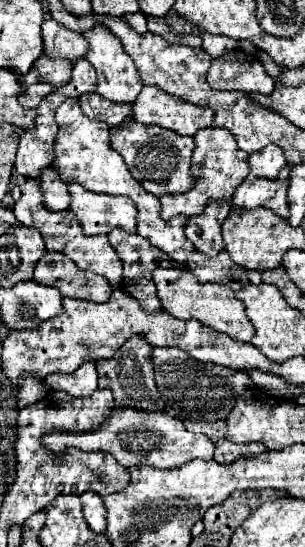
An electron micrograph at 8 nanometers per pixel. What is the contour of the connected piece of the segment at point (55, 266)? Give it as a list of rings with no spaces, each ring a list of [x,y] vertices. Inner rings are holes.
[[[46,252],[36,264],[34,280],[46,286],[56,286],[62,296],[78,300],[106,302],[112,294],[106,278],[92,272],[82,272],[70,258],[64,258],[64,254]]]

